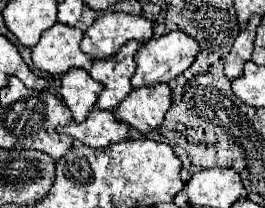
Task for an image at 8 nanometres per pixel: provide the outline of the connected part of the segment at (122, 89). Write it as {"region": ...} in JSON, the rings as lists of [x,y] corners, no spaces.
{"region":[[[131,40],[113,58],[93,62],[93,68],[89,70],[89,74],[93,80],[103,84],[103,92],[97,98],[99,110],[115,110],[119,102],[133,90],[129,80],[135,72],[137,48],[139,48],[137,40]]]}

